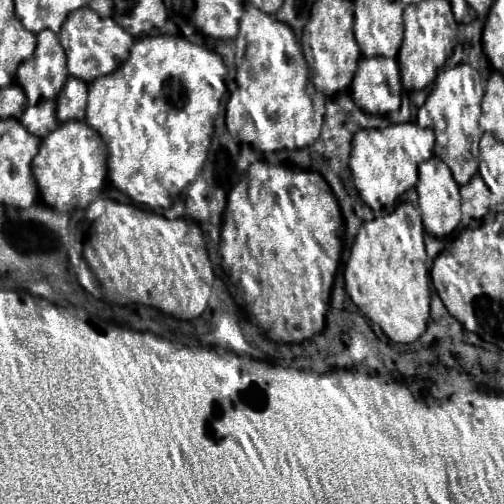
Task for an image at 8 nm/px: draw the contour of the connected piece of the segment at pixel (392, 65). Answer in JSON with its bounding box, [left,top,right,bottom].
[352,57,400,115]

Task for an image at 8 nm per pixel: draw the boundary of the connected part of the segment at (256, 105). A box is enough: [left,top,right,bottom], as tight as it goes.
[226,4,320,153]

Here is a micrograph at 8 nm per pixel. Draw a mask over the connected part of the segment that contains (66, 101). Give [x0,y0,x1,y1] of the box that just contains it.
[56,77,88,123]

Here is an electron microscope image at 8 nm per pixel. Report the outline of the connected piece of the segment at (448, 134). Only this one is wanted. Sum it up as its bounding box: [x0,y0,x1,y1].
[416,63,484,185]

